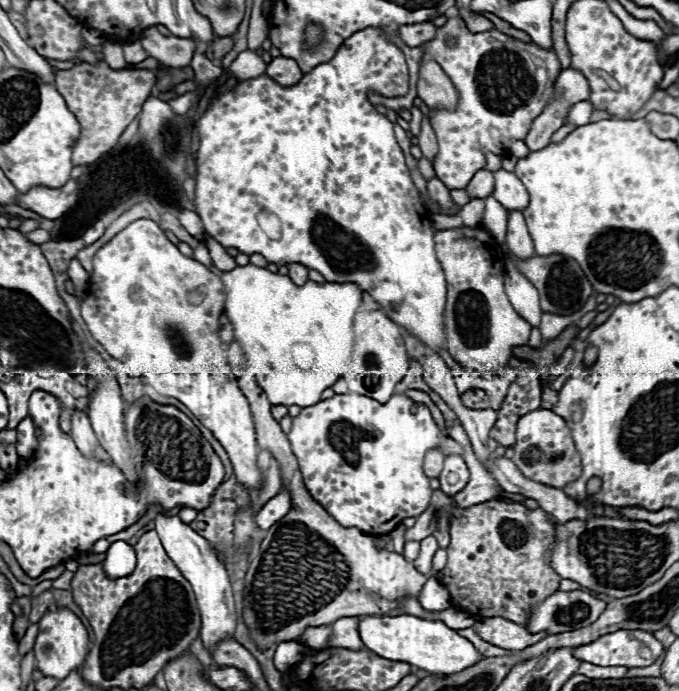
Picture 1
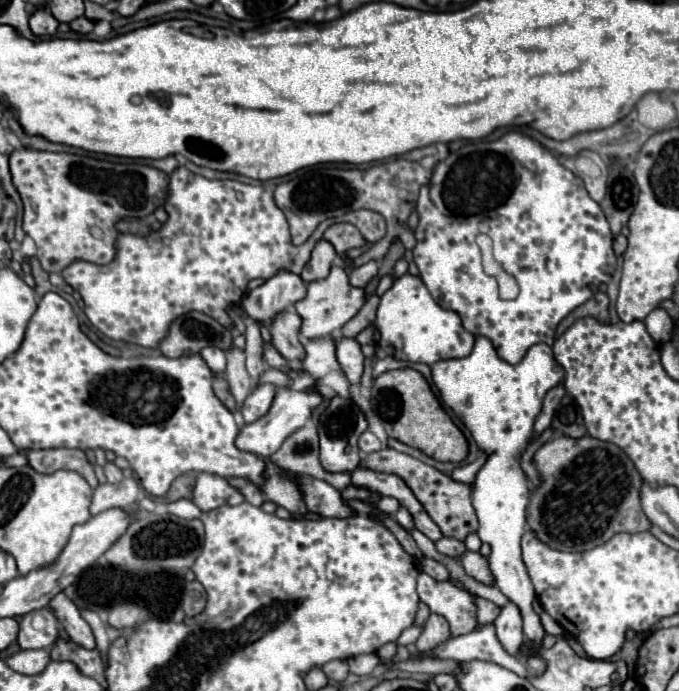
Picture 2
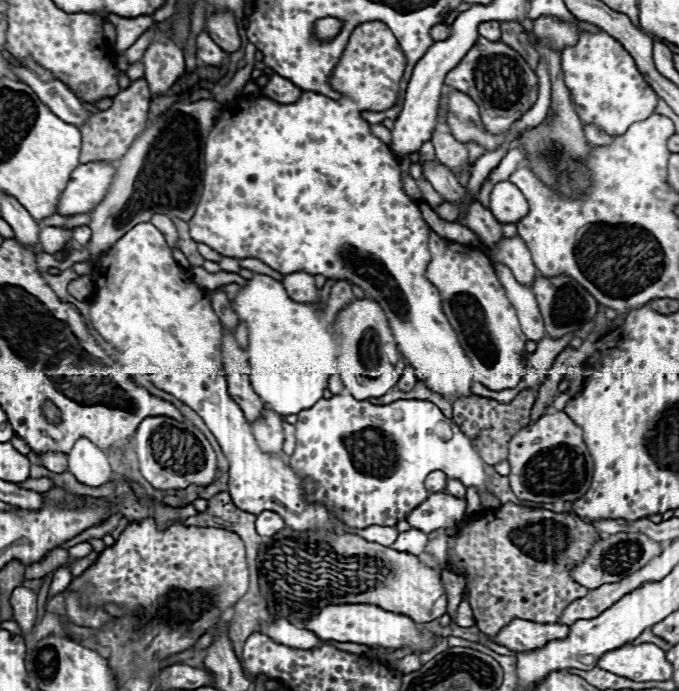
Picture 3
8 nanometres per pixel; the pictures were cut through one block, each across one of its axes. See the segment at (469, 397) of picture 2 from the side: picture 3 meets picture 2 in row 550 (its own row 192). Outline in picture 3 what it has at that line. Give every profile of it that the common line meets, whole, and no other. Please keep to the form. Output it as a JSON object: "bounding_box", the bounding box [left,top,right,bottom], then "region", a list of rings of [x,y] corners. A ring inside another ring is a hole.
{"bounding_box":[490,180,528,224],"region":[[[508,180],[494,184],[490,194],[490,212],[500,224],[516,224],[526,216],[528,204],[522,192]]]}

